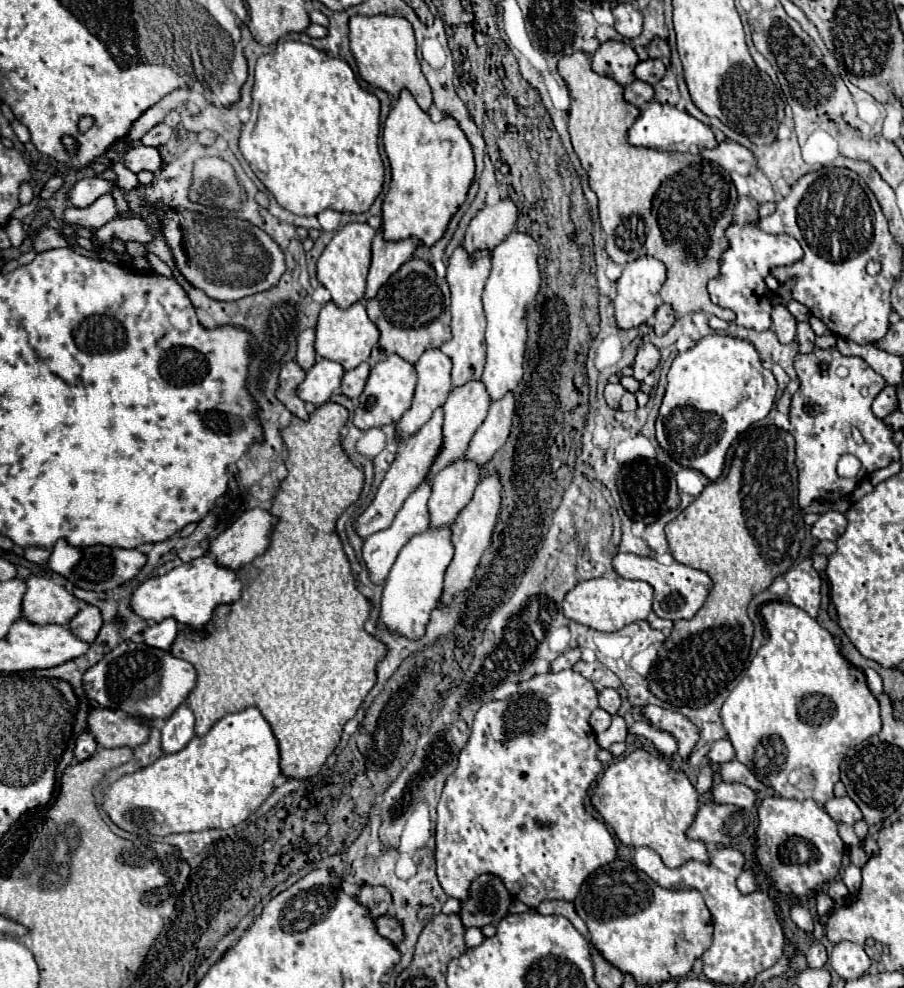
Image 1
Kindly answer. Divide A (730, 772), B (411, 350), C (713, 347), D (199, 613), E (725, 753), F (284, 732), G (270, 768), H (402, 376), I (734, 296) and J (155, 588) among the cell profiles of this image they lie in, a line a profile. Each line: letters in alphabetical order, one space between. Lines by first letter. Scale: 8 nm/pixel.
A
B
C
D J
E
F
G
H
I

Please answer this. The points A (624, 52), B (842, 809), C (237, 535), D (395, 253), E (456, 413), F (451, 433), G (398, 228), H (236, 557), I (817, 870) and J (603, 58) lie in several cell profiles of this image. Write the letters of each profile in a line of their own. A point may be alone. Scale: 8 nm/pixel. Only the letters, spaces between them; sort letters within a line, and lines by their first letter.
A J
B
C H
D
E F
G
I

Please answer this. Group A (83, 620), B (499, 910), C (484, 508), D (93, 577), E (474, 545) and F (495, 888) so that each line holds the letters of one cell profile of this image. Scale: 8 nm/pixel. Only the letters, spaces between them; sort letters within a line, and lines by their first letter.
A
B F
C E
D

